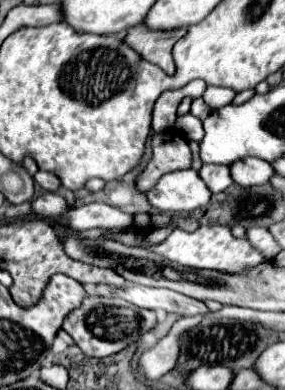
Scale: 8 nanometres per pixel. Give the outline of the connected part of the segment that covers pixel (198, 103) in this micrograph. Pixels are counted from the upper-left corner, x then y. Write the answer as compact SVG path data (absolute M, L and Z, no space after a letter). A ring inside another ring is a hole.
M199 97L199 99L195 99L193 103L191 103L191 113L195 115L195 117L199 117L201 121L205 121L207 117L209 117L209 113L211 113L211 109L205 105L205 101L203 101L203 97Z

